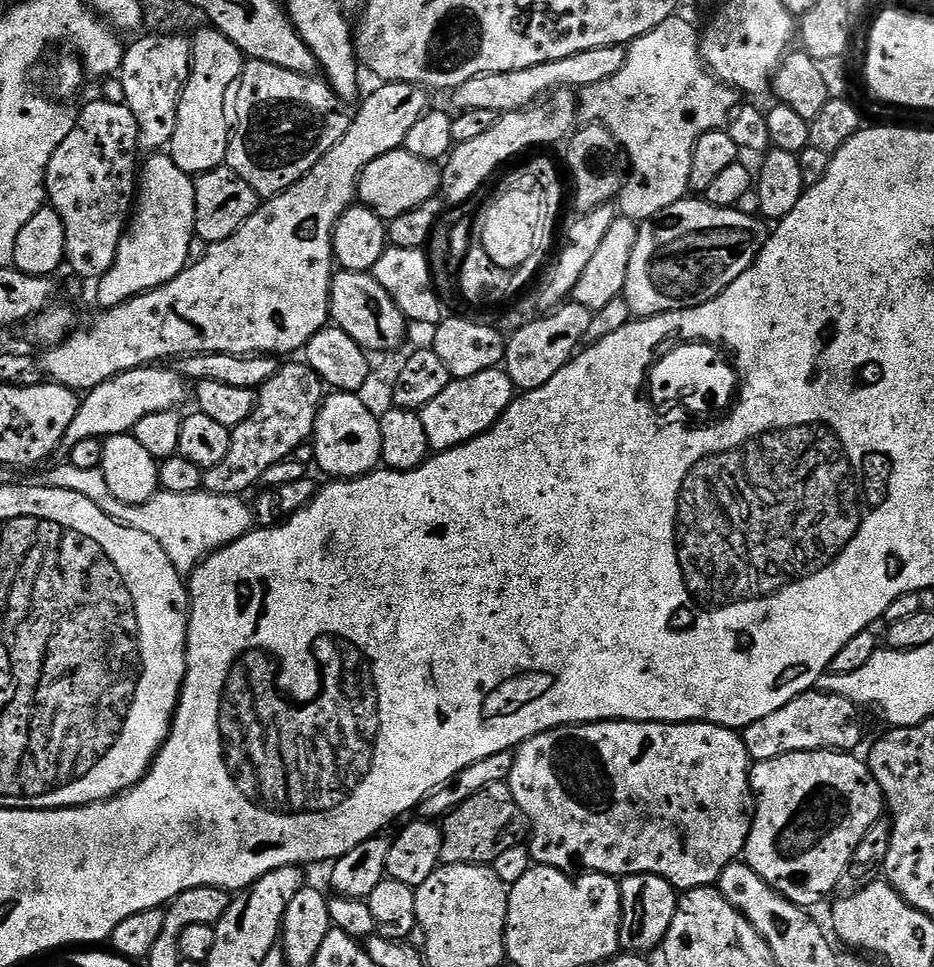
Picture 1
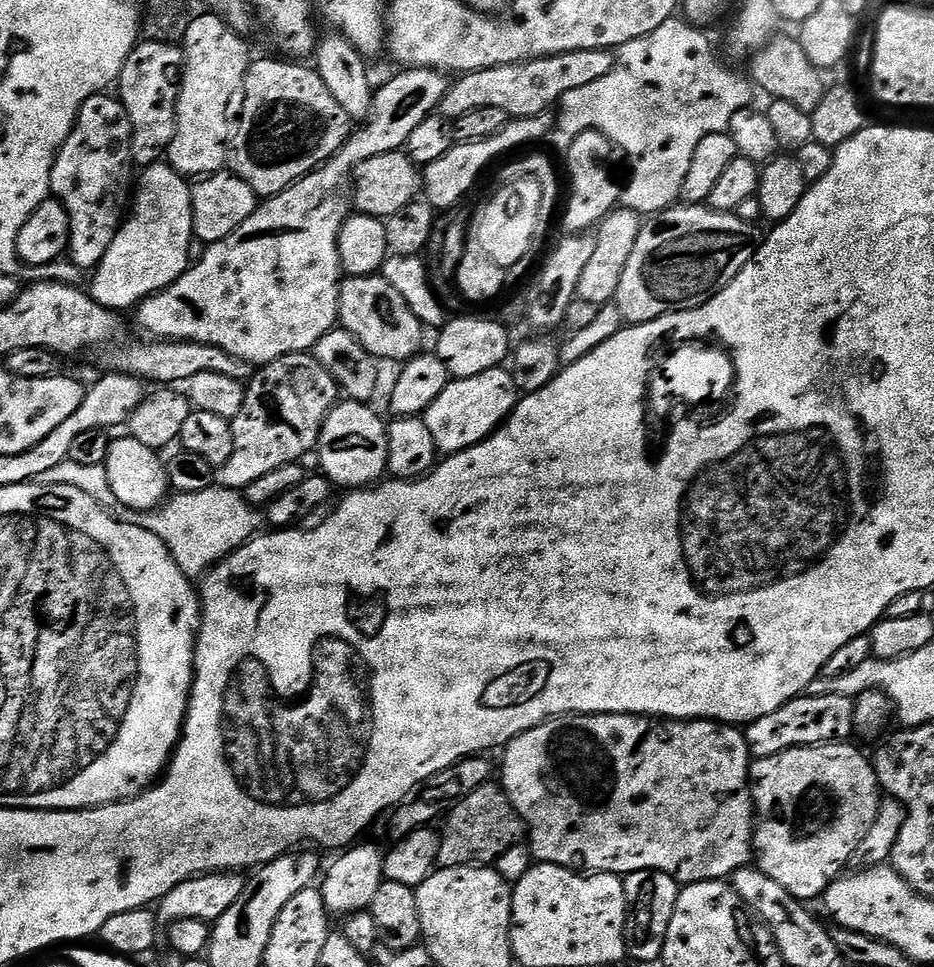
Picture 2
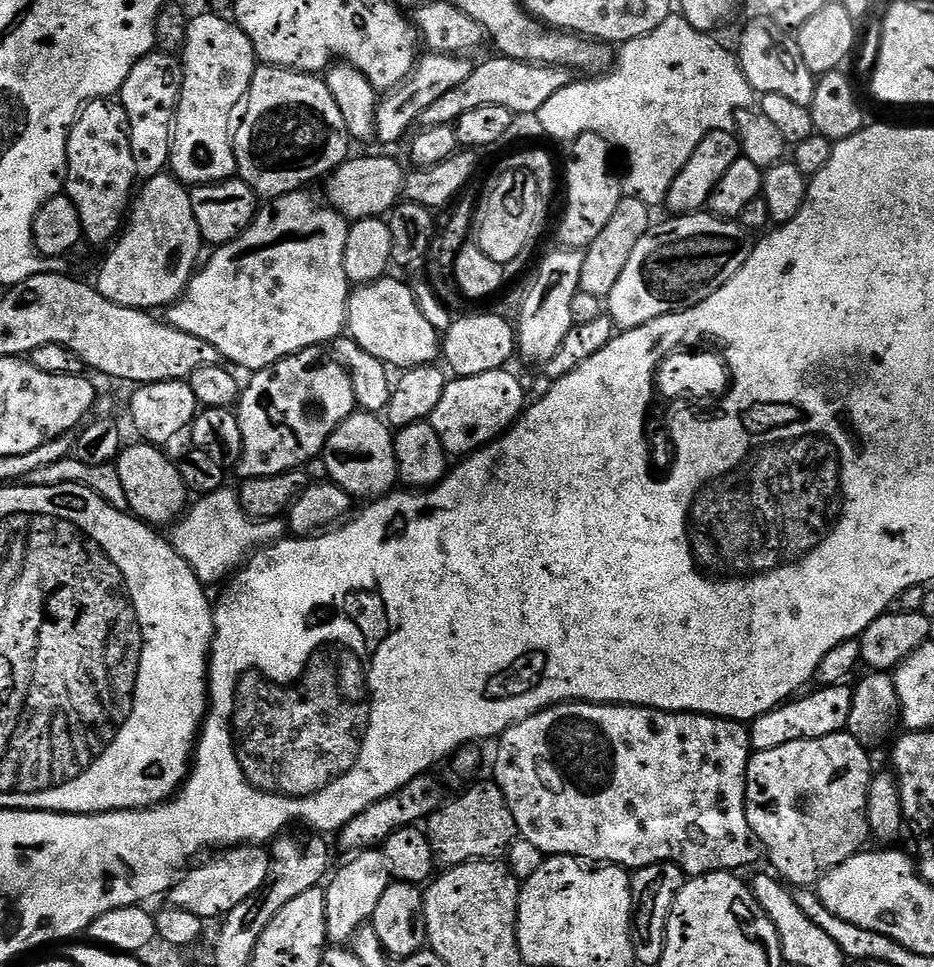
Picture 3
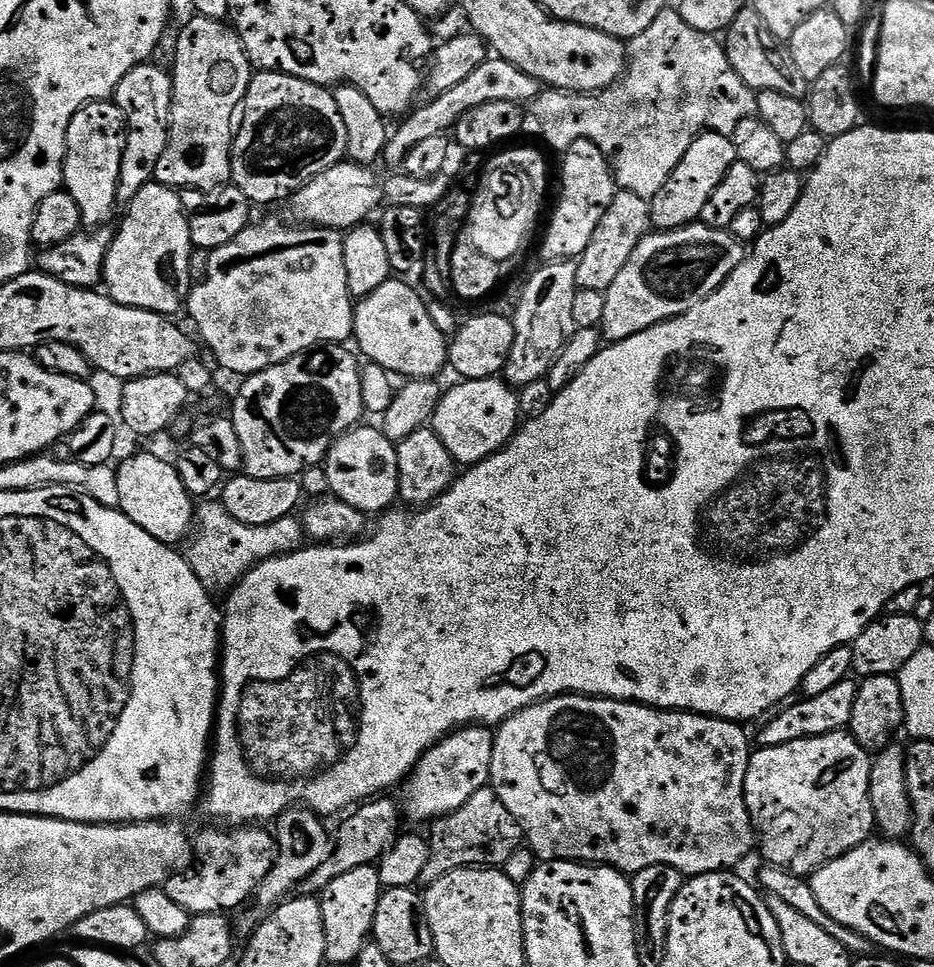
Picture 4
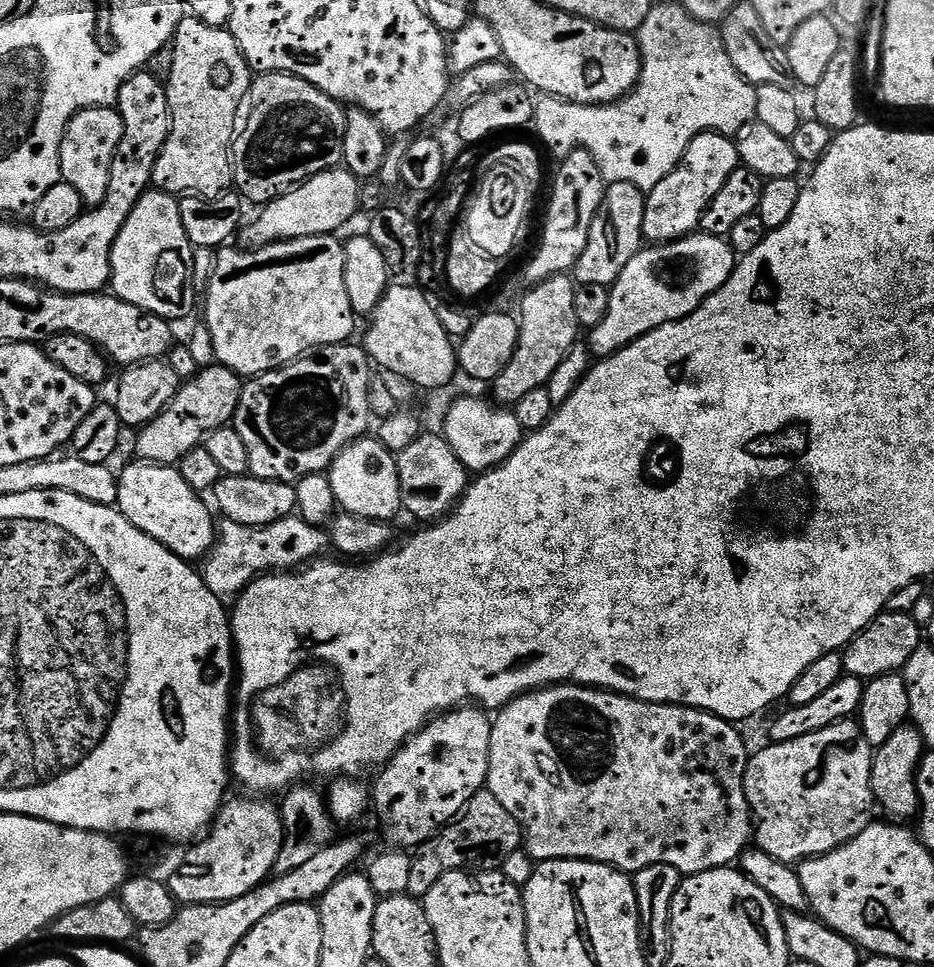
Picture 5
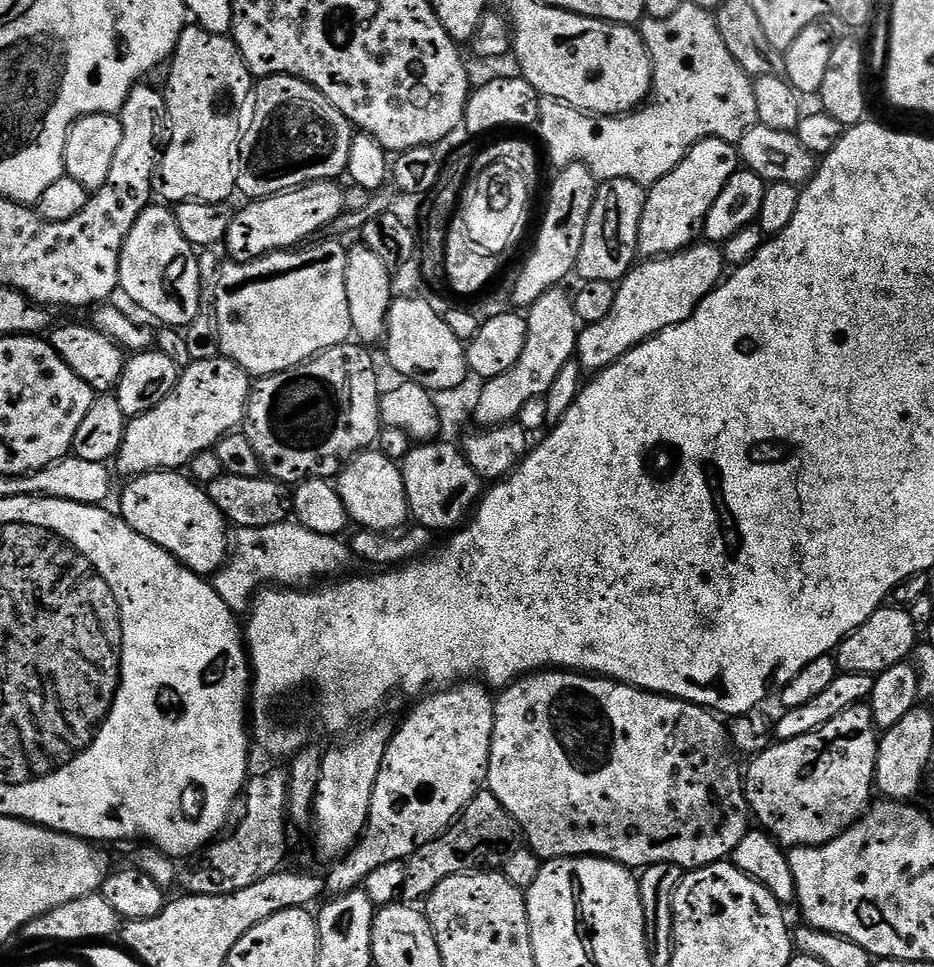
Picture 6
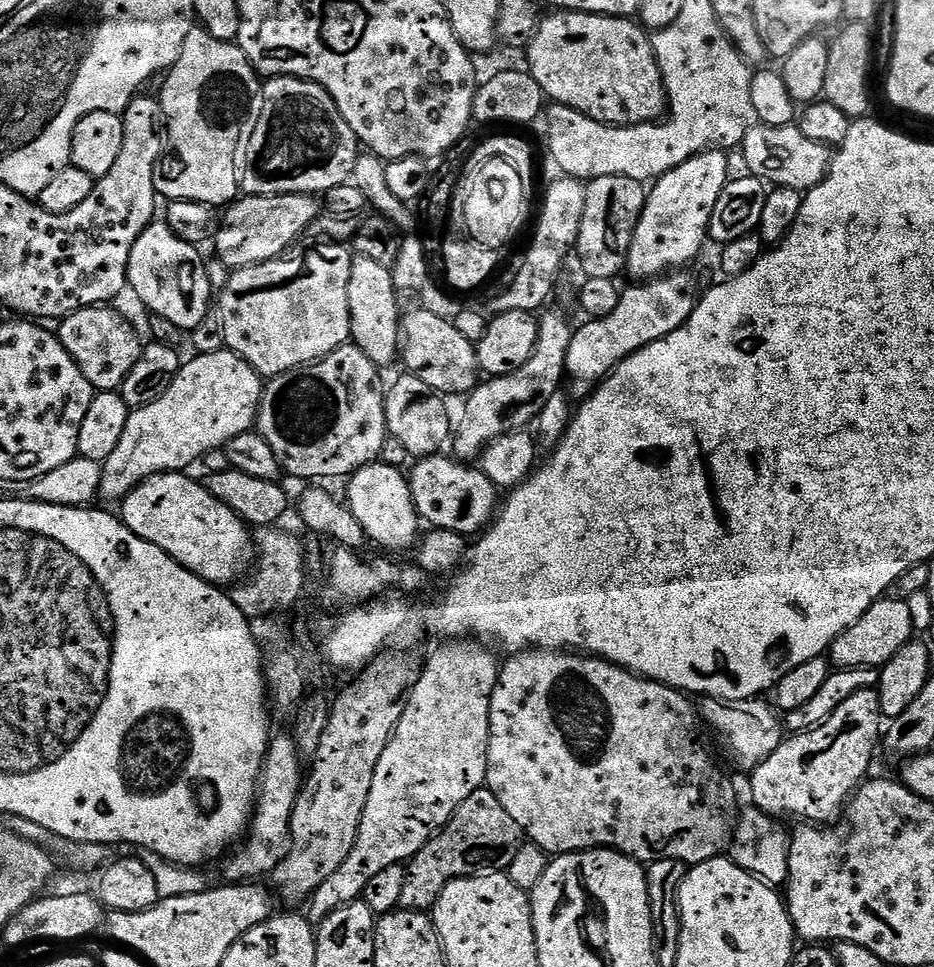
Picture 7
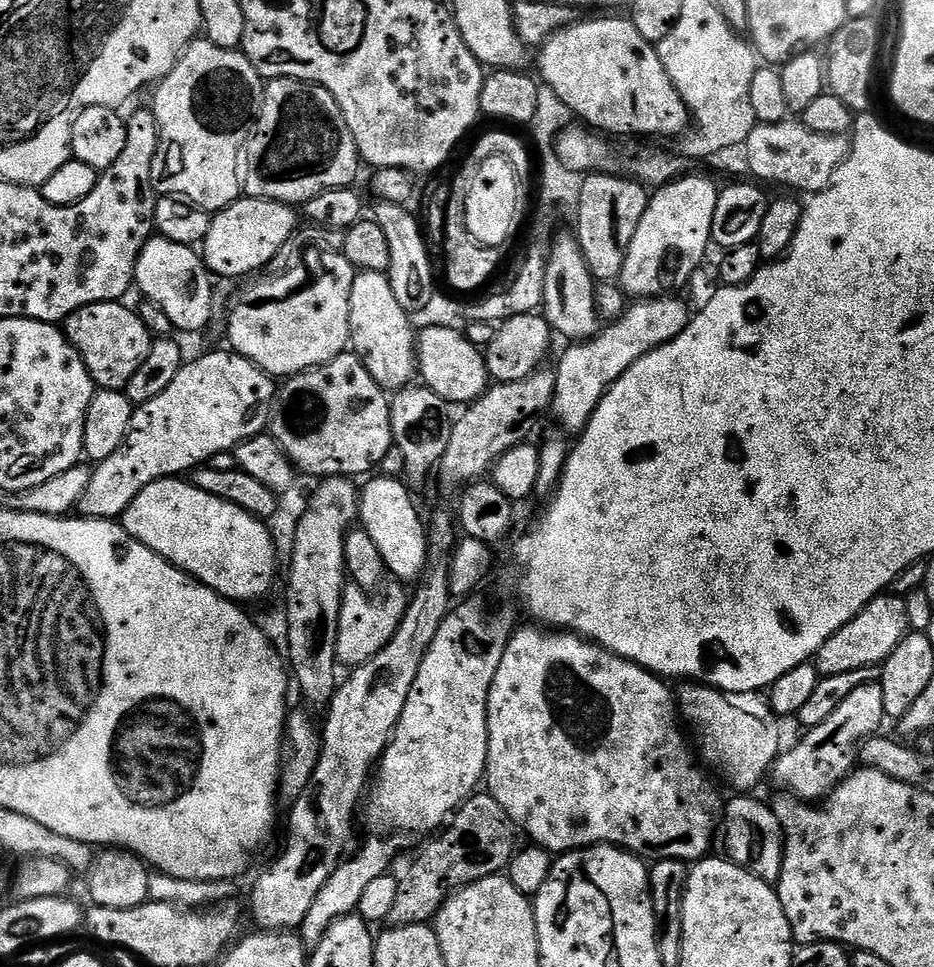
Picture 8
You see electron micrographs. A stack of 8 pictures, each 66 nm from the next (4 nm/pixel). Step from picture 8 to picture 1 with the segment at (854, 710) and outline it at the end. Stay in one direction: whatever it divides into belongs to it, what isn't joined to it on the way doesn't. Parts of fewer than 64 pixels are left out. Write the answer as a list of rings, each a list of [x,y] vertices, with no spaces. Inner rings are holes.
[[[791,752],[773,760],[761,760],[751,765],[750,779],[754,797],[754,815],[748,841],[744,843],[743,859],[775,892],[782,894],[790,902],[794,902],[805,910],[812,910],[815,904],[822,903],[832,891],[835,893],[839,889],[842,874],[850,867],[854,850],[858,850],[858,842],[862,842],[866,830],[870,830],[870,826],[877,824],[885,815],[886,805],[882,790],[874,774],[868,769],[867,763],[861,757],[859,760],[858,757],[859,755],[851,752]]]

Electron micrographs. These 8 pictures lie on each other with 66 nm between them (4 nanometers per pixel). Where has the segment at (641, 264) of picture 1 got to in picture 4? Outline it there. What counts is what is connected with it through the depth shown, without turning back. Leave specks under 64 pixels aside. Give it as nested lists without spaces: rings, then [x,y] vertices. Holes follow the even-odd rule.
[[[697,222],[669,232],[649,231],[642,242],[638,242],[634,254],[630,254],[630,262],[626,262],[618,278],[614,278],[614,286],[603,293],[605,316],[599,325],[603,339],[608,342],[625,340],[663,320],[686,314],[686,310],[698,306],[710,294],[714,294],[714,290],[722,287],[726,278],[730,278],[732,271],[744,261],[745,255],[746,244],[723,228],[711,228]]]

